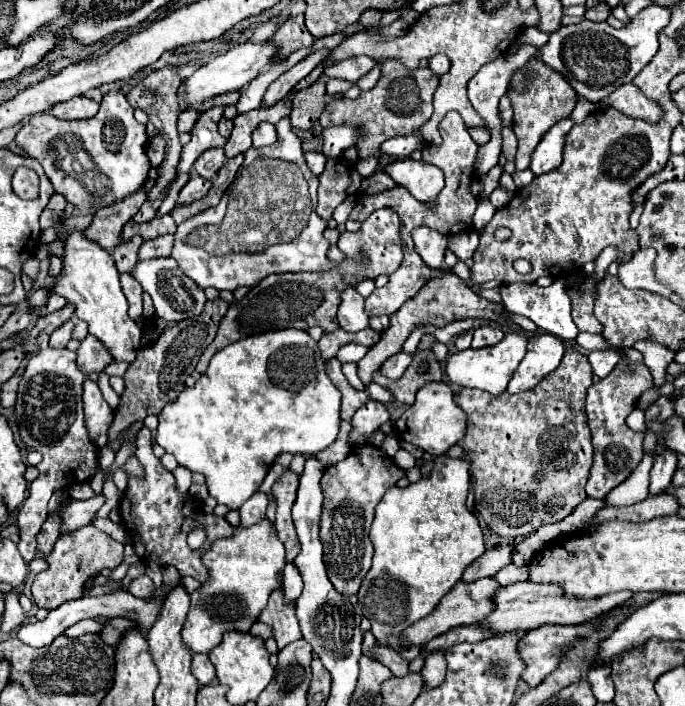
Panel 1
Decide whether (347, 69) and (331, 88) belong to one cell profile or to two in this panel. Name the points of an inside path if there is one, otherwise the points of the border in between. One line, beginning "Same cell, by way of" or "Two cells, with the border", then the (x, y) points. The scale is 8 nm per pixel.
Two cells, with the border (326, 79), (345, 79), (353, 83)

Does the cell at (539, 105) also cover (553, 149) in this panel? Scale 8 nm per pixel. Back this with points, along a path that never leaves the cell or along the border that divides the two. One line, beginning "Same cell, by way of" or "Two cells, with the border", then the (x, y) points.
Two cells, with the border (529, 169), (532, 155), (535, 153), (535, 148), (539, 145), (539, 142), (542, 142), (543, 136), (546, 136), (547, 132), (555, 124), (571, 117)

